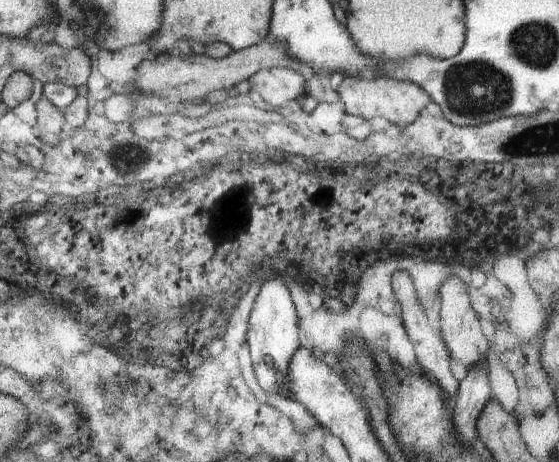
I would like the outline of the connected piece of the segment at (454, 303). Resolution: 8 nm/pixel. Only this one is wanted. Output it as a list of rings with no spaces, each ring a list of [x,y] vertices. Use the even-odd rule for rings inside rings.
[[[456,277],[446,279],[444,283],[440,283],[437,291],[440,295],[439,331],[448,351],[447,354],[468,370],[478,365],[478,361],[487,358],[488,342],[480,329],[479,317],[472,309],[466,293],[466,285],[460,283],[460,279]]]

